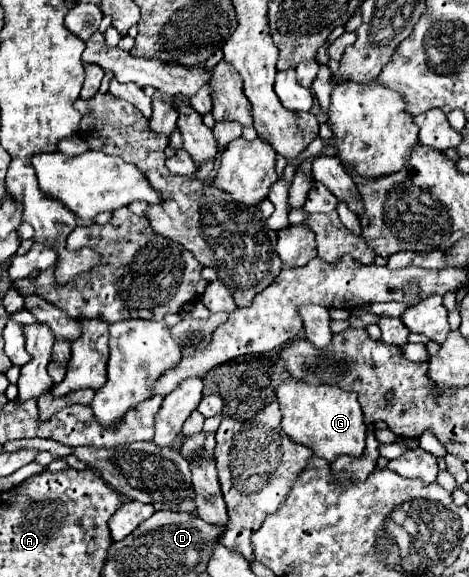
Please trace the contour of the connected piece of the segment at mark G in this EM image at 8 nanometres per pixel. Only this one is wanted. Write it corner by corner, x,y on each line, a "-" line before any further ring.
286,379
278,387
278,403
284,415
282,431
290,435
294,443
306,445
314,455
332,461
340,455
364,455
366,447
366,423
362,407
356,401
356,393
346,393
332,385
308,385
294,379

